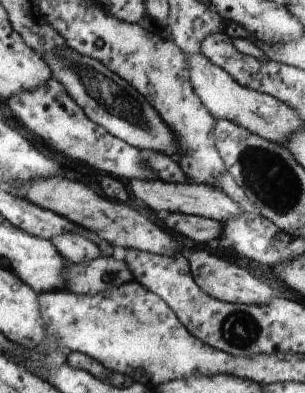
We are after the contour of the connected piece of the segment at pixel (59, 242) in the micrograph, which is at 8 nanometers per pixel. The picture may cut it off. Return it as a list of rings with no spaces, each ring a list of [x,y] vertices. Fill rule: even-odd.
[[[79,231],[61,233],[61,235],[53,237],[50,242],[62,256],[66,257],[68,263],[89,263],[103,253],[101,247],[94,240],[87,239],[87,236]]]

